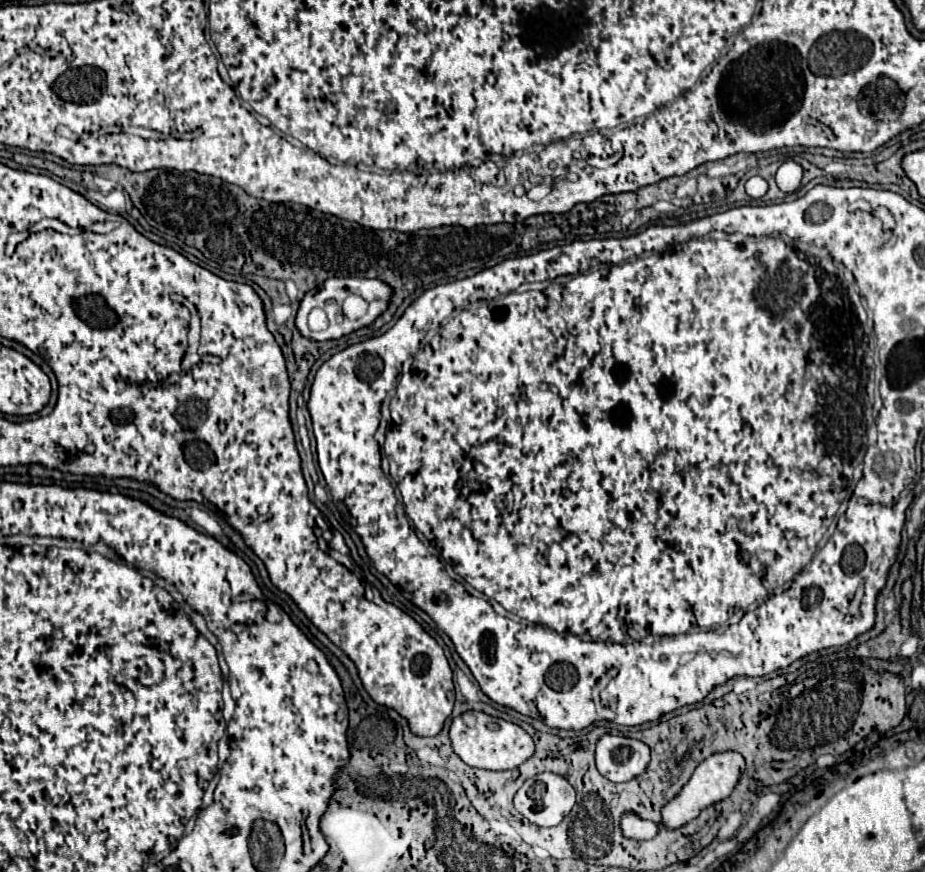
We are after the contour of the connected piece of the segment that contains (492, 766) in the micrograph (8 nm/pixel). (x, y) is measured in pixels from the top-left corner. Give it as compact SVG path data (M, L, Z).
M466 711L454 717L450 725L450 741L452 741L454 753L466 765L491 771L519 767L520 763L530 759L530 755L534 753L534 741L524 729L498 717L486 715L482 711Z

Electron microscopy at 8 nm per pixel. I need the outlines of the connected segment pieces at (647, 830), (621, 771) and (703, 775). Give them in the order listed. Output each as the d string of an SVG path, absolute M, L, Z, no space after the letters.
M624 813L620 819L622 835L634 841L646 841L656 835L656 825L652 821L642 821L636 813Z
M602 735L596 743L596 767L614 783L630 781L644 773L650 761L650 747L638 739Z
M722 751L722 753L714 753L714 755L706 757L706 759L696 767L696 771L692 773L690 781L682 787L682 791L678 793L678 797L672 799L670 805L664 807L664 811L662 811L664 823L670 825L672 829L682 827L684 823L688 823L688 821L692 821L694 817L698 817L698 813L700 813L704 807L726 799L726 797L732 793L734 785L738 783L742 771L744 771L744 757L742 757L738 751Z

